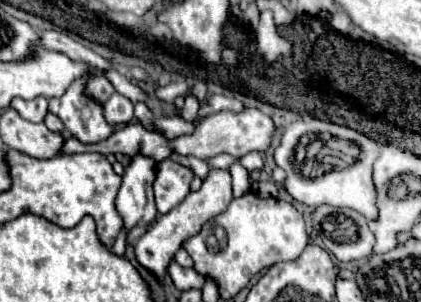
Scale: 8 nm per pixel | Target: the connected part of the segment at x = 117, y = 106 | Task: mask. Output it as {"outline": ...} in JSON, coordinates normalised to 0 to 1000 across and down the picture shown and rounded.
{"outline":[[[283,305],[264,311],[264,325],[245,344],[245,364],[249,364],[254,404],[268,411],[268,417],[302,411],[302,404],[311,404],[321,391],[316,384],[316,344],[311,344],[311,331],[287,318]]]}

